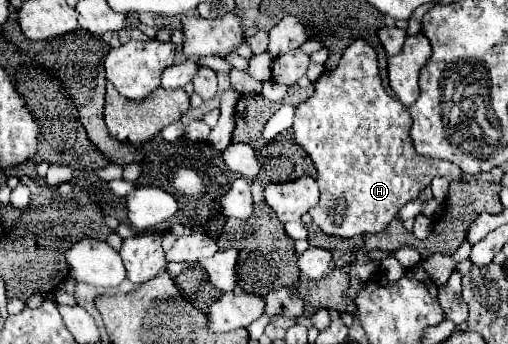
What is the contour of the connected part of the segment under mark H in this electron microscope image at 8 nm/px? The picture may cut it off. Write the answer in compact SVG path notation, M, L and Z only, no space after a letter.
M353 41L339 65L333 71L325 71L315 83L315 93L295 109L293 137L307 151L315 169L317 181L321 183L321 201L315 209L313 223L327 235L335 237L357 237L367 233L383 231L397 215L397 211L419 197L419 193L431 183L433 177L445 177L447 181L461 181L461 171L449 161L429 159L417 155L413 141L409 139L411 115L399 99L389 97L381 85L379 63L375 49L365 41Z

